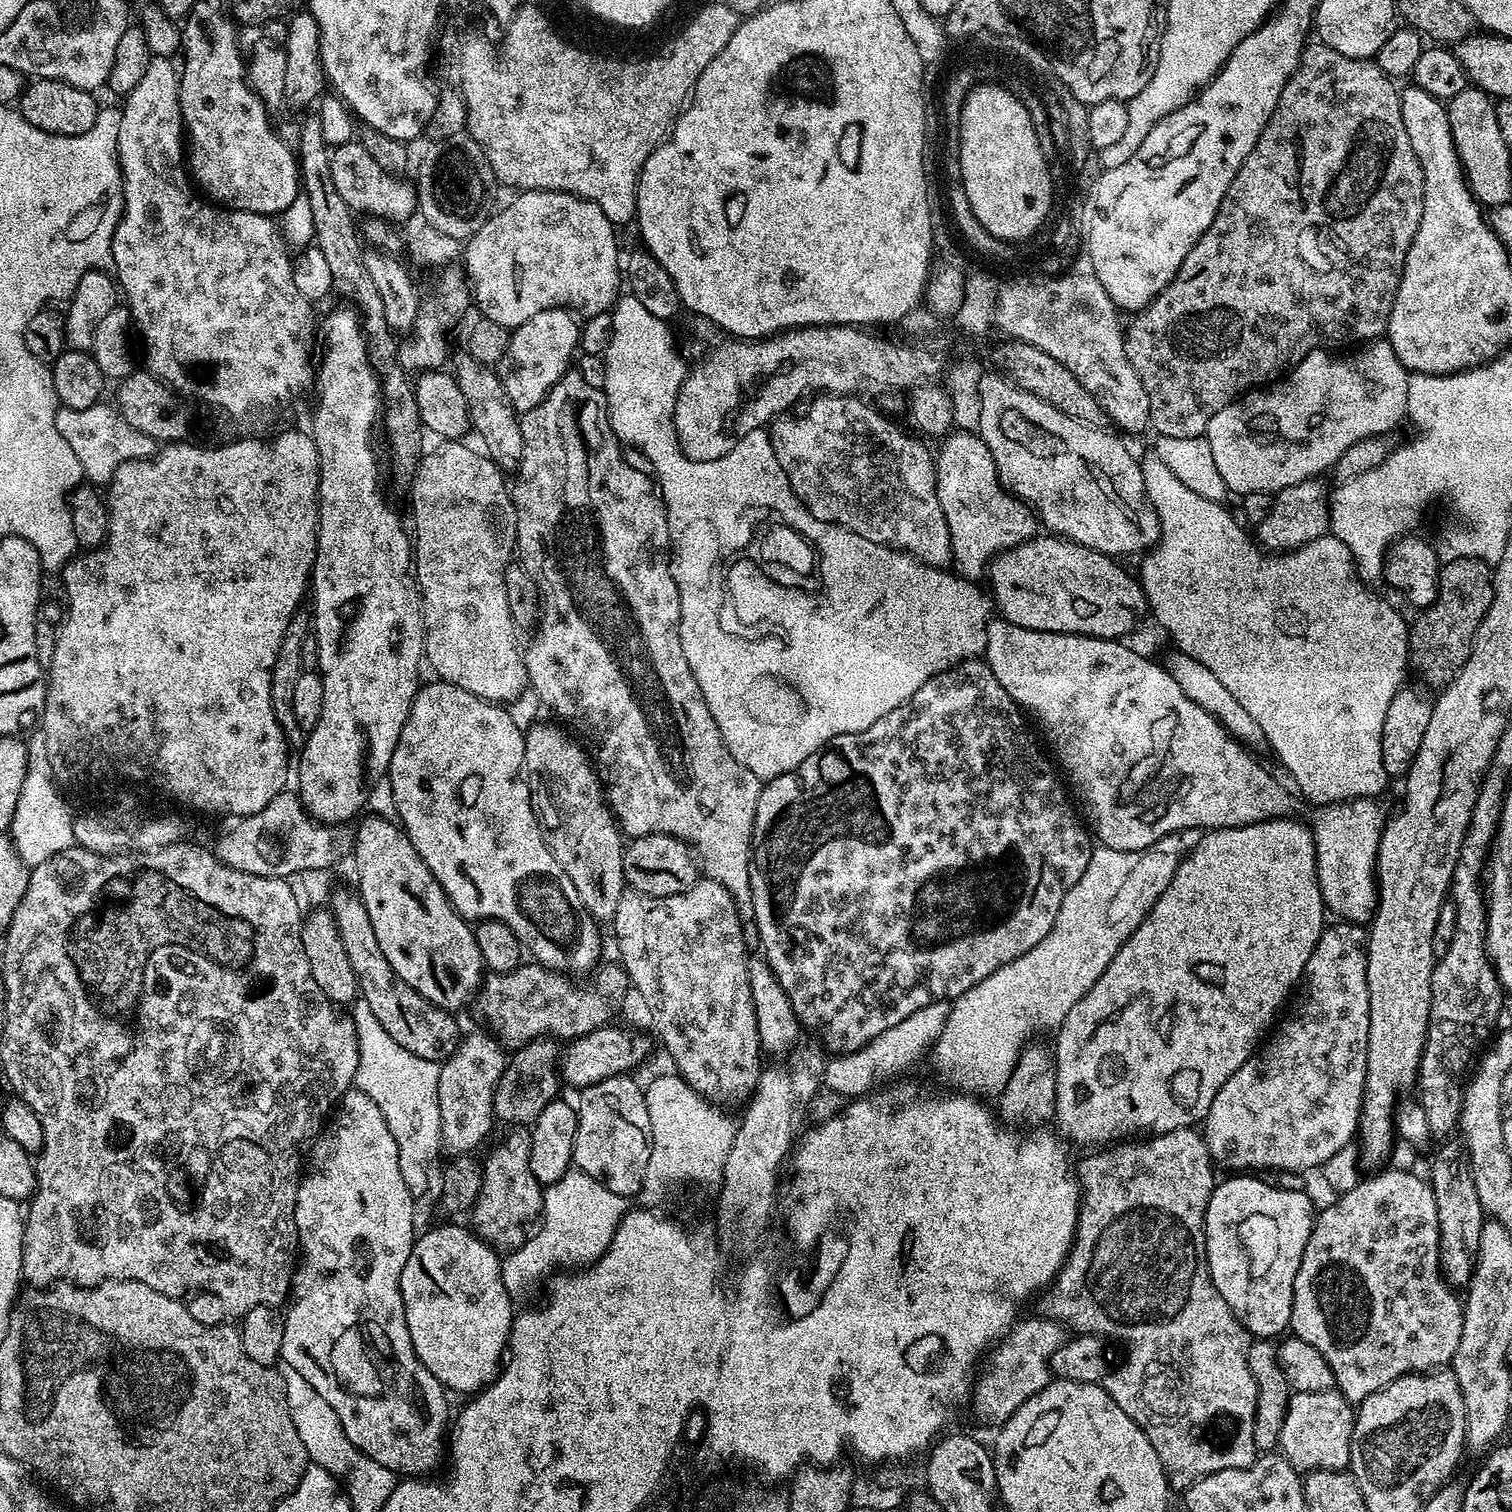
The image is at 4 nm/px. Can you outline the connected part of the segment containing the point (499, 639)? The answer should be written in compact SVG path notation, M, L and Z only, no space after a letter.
M444 440L433 450L425 455L420 461L420 467L416 469L416 476L412 479L410 491L412 491L412 516L416 519L416 532L414 528L414 575L418 585L418 591L422 601L424 613L424 654L426 664L433 668L439 679L445 680L447 684L462 686L462 690L470 690L483 700L493 702L511 702L518 699L529 687L528 664L526 656L520 653L520 644L516 641L518 629L510 618L510 606L506 602L506 582L504 571L508 564L513 563L516 547L516 507L512 504L512 494L509 485L504 485L505 473L490 459L483 451L475 452L467 448L460 440Z

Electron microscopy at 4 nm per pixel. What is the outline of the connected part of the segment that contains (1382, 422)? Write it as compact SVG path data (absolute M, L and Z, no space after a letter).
M1377 339L1356 351L1360 350L1361 352L1356 352L1353 356L1340 356L1344 354L1333 354L1328 350L1306 354L1306 358L1302 358L1302 362L1298 362L1298 366L1283 378L1267 386L1260 386L1255 390L1245 392L1243 396L1227 404L1222 410L1218 410L1214 418L1210 418L1206 433L1206 439L1210 442L1210 456L1214 458L1214 466L1218 466L1218 474L1222 474L1229 493L1267 492L1275 494L1284 488L1293 488L1298 482L1306 482L1319 477L1324 474L1320 472L1326 471L1327 468L1328 471L1335 469L1338 458L1342 458L1342 454L1346 454L1346 450L1350 450L1354 442L1362 442L1371 436L1384 436L1391 428L1399 426L1400 419L1403 421L1408 415L1408 378L1410 375L1408 369L1402 366L1402 362L1398 362L1398 354L1394 354L1387 339Z

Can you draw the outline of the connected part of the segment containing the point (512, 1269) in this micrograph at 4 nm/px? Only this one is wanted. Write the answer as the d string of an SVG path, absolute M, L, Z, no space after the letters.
M575 1166L569 1168L558 1182L544 1188L544 1211L536 1237L525 1239L519 1248L509 1251L500 1261L502 1282L508 1293L517 1294L534 1287L561 1266L587 1266L599 1260L629 1211L628 1204L625 1197L606 1190L606 1186L590 1178L590 1174Z

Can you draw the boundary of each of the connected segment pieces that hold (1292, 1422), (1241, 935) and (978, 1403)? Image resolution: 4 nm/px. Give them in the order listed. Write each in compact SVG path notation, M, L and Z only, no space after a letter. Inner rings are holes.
M1335 1387L1313 1392L1292 1392L1288 1397L1286 1418L1278 1445L1285 1460L1301 1474L1317 1472L1320 1468L1349 1467L1352 1459L1352 1426L1354 1406Z
M1287 816L1278 819L1261 820L1258 823L1247 824L1244 827L1211 829L1204 835L1201 835L1197 839L1195 846L1189 849L1189 853L1184 857L1183 862L1179 864L1179 868L1175 871L1170 886L1166 886L1161 891L1158 902L1154 902L1152 909L1144 913L1144 921L1138 926L1138 930L1134 930L1134 934L1130 934L1130 938L1120 947L1118 954L1114 954L1110 966L1106 966L1106 970L1102 970L1098 982L1094 982L1094 986L1090 986L1088 993L1082 998L1078 998L1078 1002L1074 1002L1070 1014L1066 1014L1066 1018L1060 1023L1059 1029L1055 1033L1055 1036L1057 1036L1056 1044L1054 1043L1054 1055L1056 1058L1056 1115L1054 1117L1054 1124L1057 1124L1055 1127L1065 1141L1073 1140L1076 1144L1108 1146L1113 1142L1119 1141L1121 1138L1131 1137L1128 1136L1131 1132L1140 1132L1143 1128L1152 1128L1148 1130L1157 1133L1178 1130L1179 1128L1191 1128L1199 1125L1201 1121L1203 1121L1205 1114L1210 1110L1210 1102L1214 1102L1214 1094L1218 1094L1218 1090L1228 1081L1230 1074L1234 1074L1239 1070L1240 1067L1251 1058L1252 1053L1256 1051L1258 1045L1261 1043L1262 1037L1265 1035L1264 1027L1266 1027L1272 1019L1274 1019L1273 1021L1277 1019L1276 1011L1279 1010L1280 1003L1283 1002L1284 996L1289 995L1288 997L1291 997L1294 989L1299 985L1304 974L1306 962L1310 958L1310 954L1314 950L1318 938L1324 933L1326 927L1326 919L1324 920L1324 916L1326 917L1324 899L1322 898L1320 887L1316 881L1316 847L1314 846L1312 832L1305 823L1302 825L1292 819L1293 818ZM1264 888L1276 888L1276 893L1264 892Z
M1021 1319L1013 1324L1008 1335L999 1341L998 1347L987 1357L988 1365L986 1360L982 1371L975 1377L974 1387L970 1392L970 1405L972 1404L978 1419L993 1426L1005 1424L1014 1414L1014 1410L1022 1406L1022 1402L1052 1383L1054 1350L1063 1346L1066 1328L1058 1320L1039 1319Z

